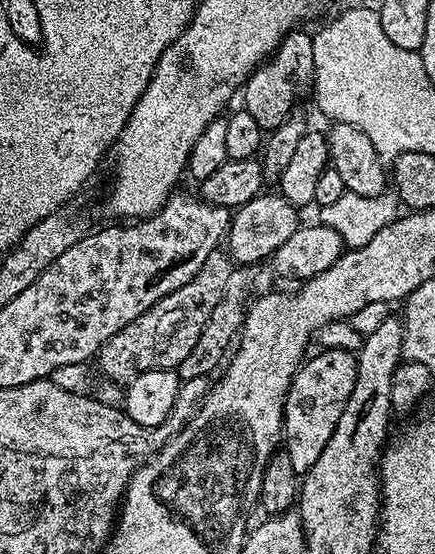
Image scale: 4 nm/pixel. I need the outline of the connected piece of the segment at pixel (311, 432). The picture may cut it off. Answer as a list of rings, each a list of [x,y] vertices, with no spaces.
[[[321,349],[313,358],[311,357],[298,368],[293,382],[289,384],[289,390],[285,393],[283,452],[291,459],[291,467],[299,475],[311,471],[311,467],[315,467],[315,459],[323,455],[323,447],[327,447],[327,439],[331,439],[332,433],[335,432],[335,423],[339,423],[343,407],[347,407],[347,399],[351,399],[351,387],[355,387],[357,359],[354,354],[342,349]]]

